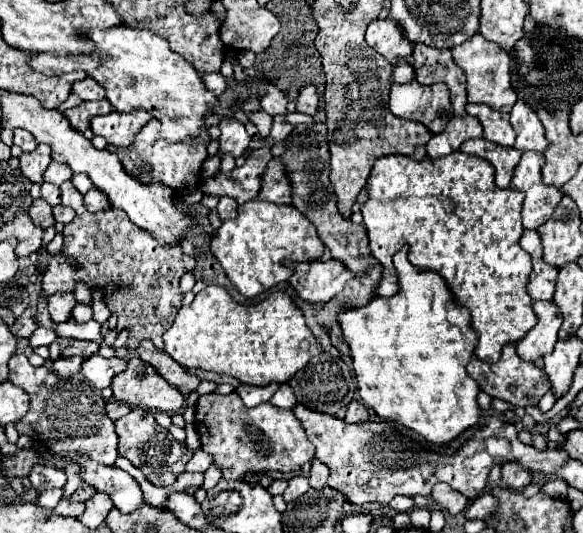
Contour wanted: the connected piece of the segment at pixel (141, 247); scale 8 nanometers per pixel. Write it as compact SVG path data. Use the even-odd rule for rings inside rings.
M70 181L60 185L60 195L62 195L62 205L72 207L76 211L76 217L72 219L72 223L68 223L64 227L62 251L50 259L50 265L44 271L42 291L46 295L54 295L58 291L74 291L72 283L84 283L90 287L90 291L98 289L104 295L104 303L108 305L108 309L118 317L116 331L118 333L122 329L130 331L128 343L126 343L130 353L136 351L136 347L140 345L142 339L150 339L160 351L164 351L162 335L174 323L174 317L176 317L178 309L182 307L182 299L184 299L184 295L180 291L180 277L184 273L192 271L196 261L193 257L184 254L179 244L175 245L174 249L164 249L162 245L158 245L158 241L152 237L151 233L134 225L122 209L110 207L106 211L90 213L84 207L83 195L76 190ZM68 257L76 261L74 267L72 267L72 263L68 263Z

